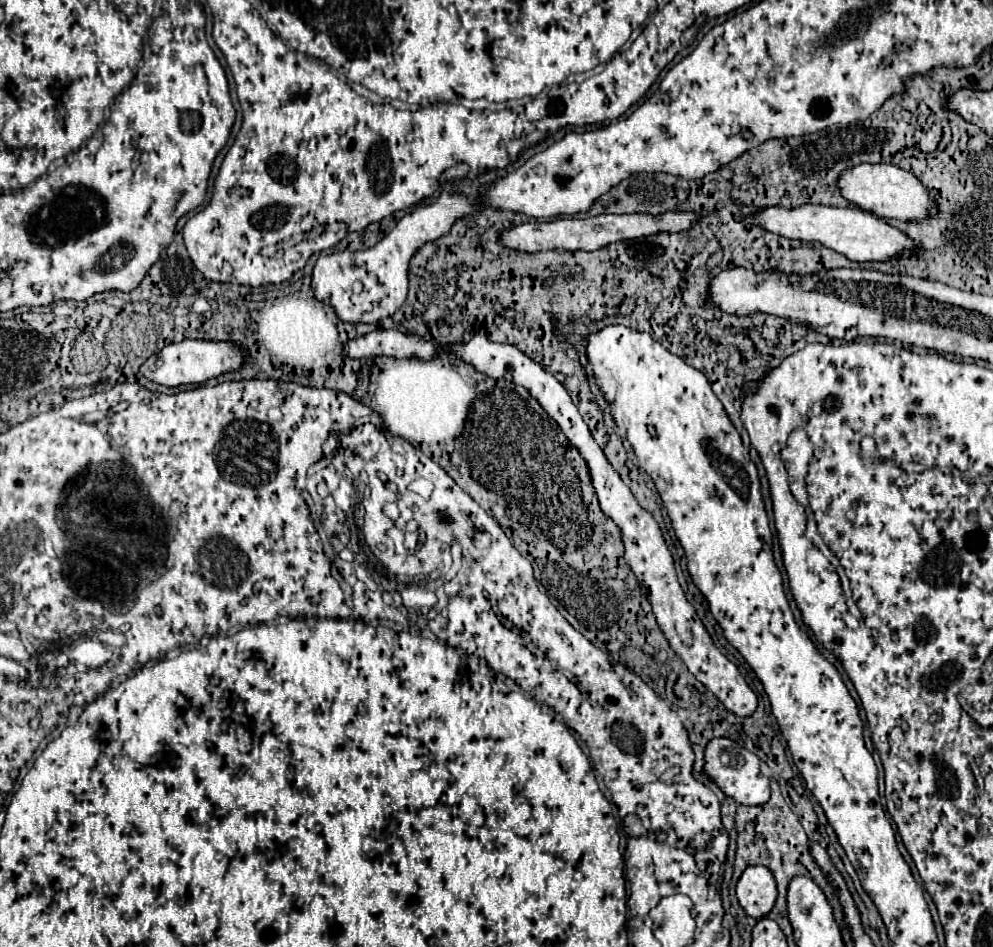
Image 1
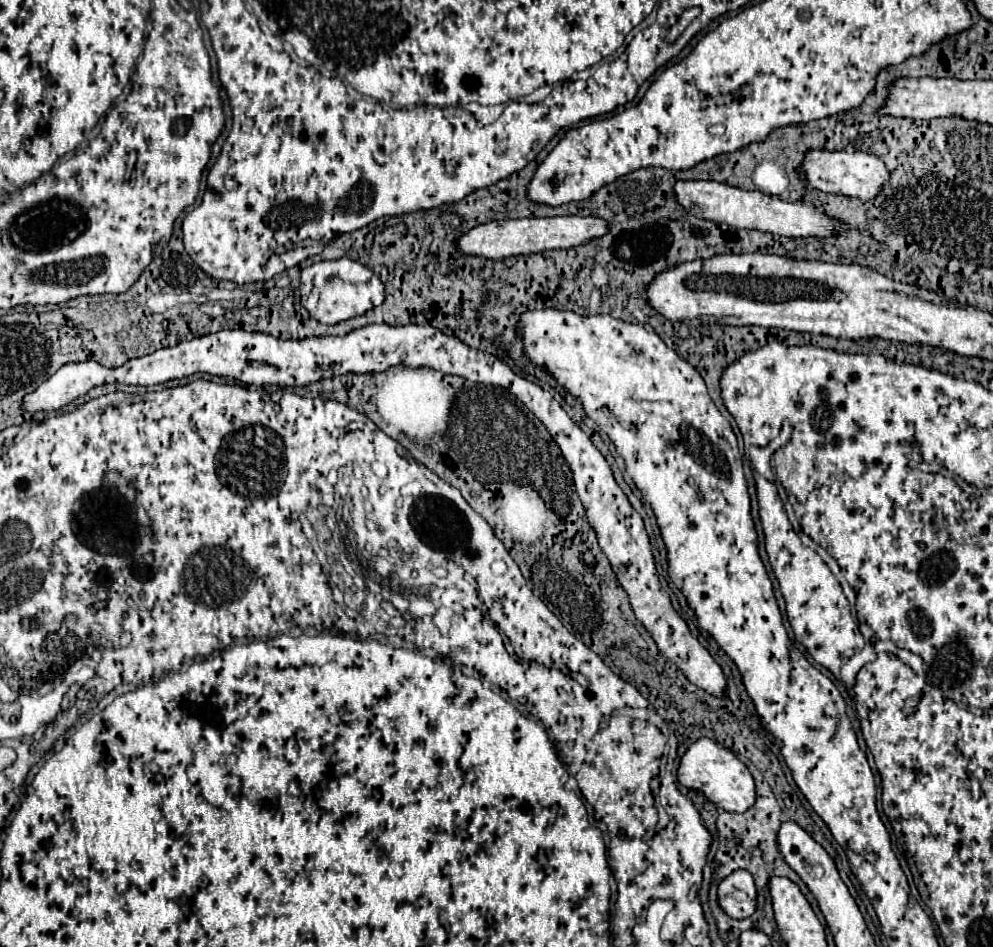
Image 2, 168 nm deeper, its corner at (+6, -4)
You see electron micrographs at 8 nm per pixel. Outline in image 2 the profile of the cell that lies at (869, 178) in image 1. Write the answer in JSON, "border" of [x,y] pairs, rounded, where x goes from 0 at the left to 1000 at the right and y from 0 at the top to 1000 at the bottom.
{"border":[[[815,159],[811,164],[811,170],[807,174],[807,183],[813,189],[813,195],[817,200],[839,204],[839,206],[851,206],[851,208],[863,208],[873,210],[873,206],[885,206],[891,195],[895,193],[895,178],[891,172],[875,162],[869,159]]]}

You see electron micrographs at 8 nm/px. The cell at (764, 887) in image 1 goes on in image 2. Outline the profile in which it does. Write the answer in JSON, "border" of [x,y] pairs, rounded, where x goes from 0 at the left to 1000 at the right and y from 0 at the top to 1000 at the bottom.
{"border":[[[738,920],[722,939],[726,960],[738,970],[752,970],[762,960],[762,937],[754,920]]]}

